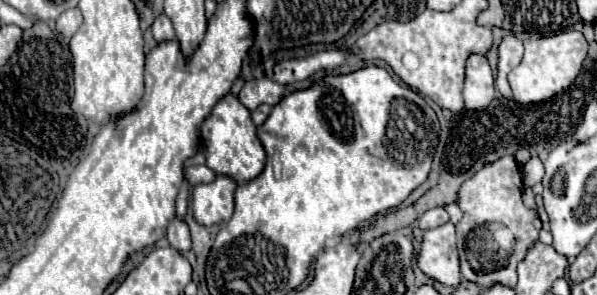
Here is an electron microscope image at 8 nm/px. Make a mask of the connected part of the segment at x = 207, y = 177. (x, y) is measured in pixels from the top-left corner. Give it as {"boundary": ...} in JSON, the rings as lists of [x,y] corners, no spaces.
{"boundary":[[[193,165],[187,169],[187,179],[191,181],[191,185],[211,183],[215,179],[215,171],[209,169],[207,165]]]}

